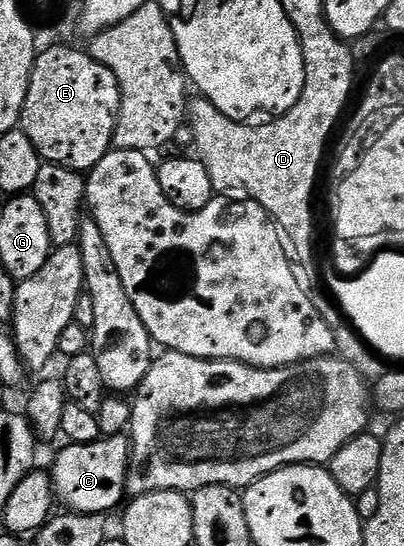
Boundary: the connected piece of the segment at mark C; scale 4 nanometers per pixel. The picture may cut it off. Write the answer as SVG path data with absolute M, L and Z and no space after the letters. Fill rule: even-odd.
M106 435L87 445L65 446L54 461L54 495L62 501L67 510L76 513L109 514L118 504L123 504L122 497L127 496L126 476L130 466L130 438L126 435Z

